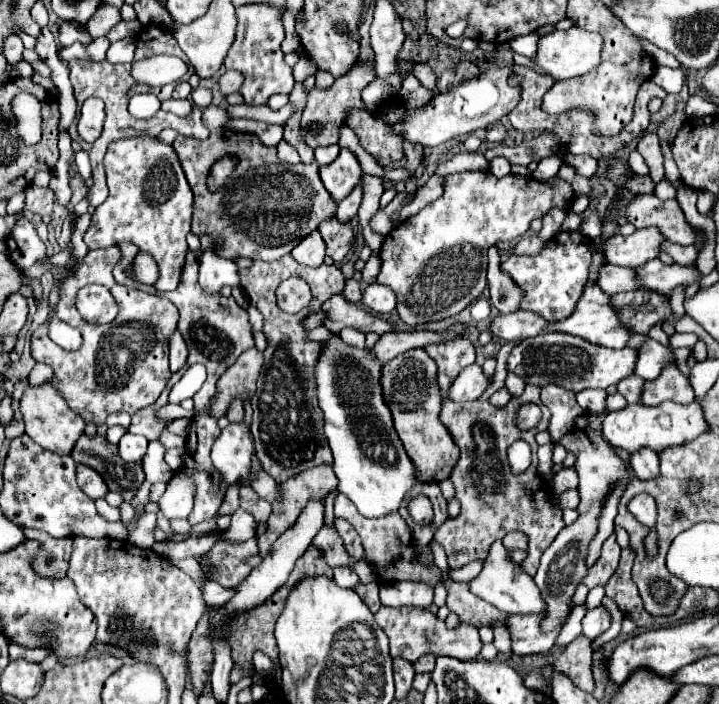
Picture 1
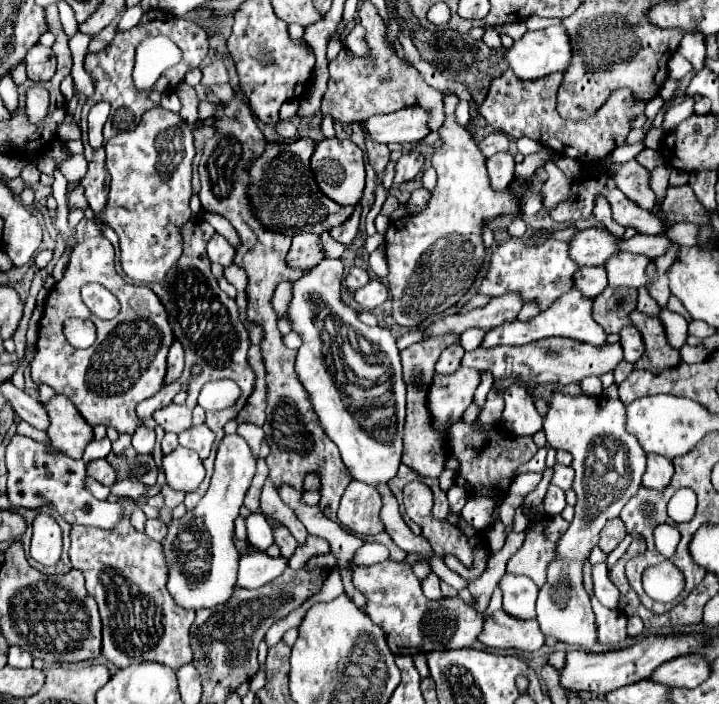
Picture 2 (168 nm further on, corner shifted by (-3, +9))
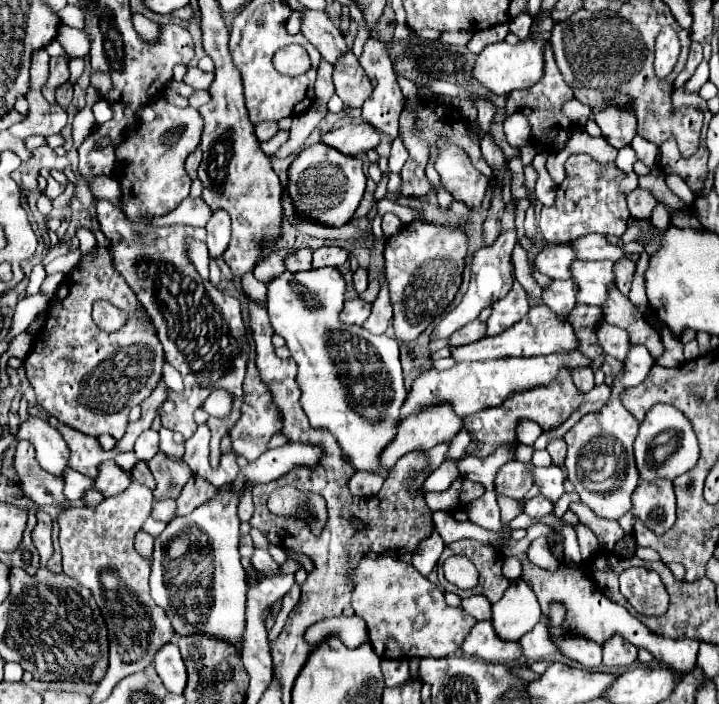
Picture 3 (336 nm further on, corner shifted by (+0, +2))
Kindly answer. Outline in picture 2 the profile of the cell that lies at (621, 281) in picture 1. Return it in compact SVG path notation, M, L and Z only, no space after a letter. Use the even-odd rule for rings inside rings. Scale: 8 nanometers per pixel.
M604 266L580 268L580 272L576 272L574 288L578 288L582 292L582 296L586 296L586 298L598 296L606 288L606 284L608 284L608 280L606 280Z

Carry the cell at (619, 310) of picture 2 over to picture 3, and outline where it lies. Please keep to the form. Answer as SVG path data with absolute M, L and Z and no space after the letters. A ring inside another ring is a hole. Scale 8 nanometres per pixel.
M577 305L567 319L573 323L577 339L581 339L579 349L585 351L585 355L591 359L599 357L603 353L603 347L597 343L597 327L603 323L603 309L593 305Z

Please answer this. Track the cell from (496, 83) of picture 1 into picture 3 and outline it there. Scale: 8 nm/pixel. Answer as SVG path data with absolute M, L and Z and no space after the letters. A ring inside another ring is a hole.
M349 123L335 131L325 133L321 141L331 147L337 147L337 151L341 151L345 155L355 157L355 155L375 149L381 143L381 137L383 137L383 133L377 127L373 127L371 123L357 123L357 125Z

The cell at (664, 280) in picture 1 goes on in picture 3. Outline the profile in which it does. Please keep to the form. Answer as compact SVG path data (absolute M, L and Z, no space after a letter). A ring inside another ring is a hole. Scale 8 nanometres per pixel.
M575 261L571 271L573 271L573 281L577 281L577 287L581 295L577 297L579 303L585 305L603 305L609 295L609 287L615 285L615 263L613 261Z

